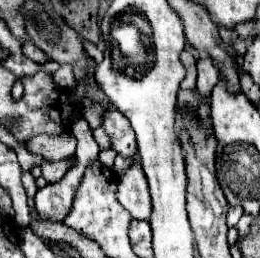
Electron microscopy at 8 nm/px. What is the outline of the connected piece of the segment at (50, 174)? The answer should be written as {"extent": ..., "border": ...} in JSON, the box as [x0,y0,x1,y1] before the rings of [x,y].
{"extent":[42,160,70,182],"border":[[[58,160],[58,162],[44,164],[44,166],[42,166],[42,176],[44,176],[48,182],[56,182],[56,180],[60,180],[60,178],[68,172],[68,166],[70,166],[70,162],[66,162],[66,160]]]}

